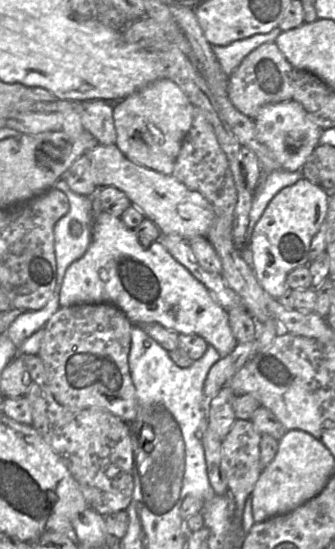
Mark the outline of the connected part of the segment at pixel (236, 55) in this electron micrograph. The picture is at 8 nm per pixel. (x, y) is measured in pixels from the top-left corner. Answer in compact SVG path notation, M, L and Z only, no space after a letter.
M277 27L269 33L256 34L226 46L212 46L212 51L221 69L229 77L249 53L264 43L274 42L281 32Z

